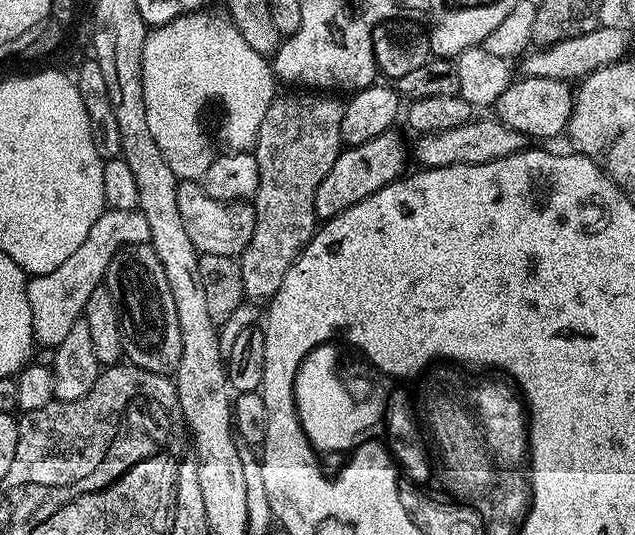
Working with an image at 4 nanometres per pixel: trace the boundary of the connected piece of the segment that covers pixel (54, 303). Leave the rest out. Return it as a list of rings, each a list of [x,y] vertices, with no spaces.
[[[107,208],[93,222],[85,242],[57,266],[49,274],[31,276],[27,281],[29,294],[29,310],[33,310],[33,330],[35,339],[40,345],[54,346],[65,342],[69,330],[73,330],[73,322],[81,319],[85,310],[85,302],[89,302],[89,294],[97,290],[107,279],[109,262],[119,253],[125,244],[146,244],[151,239],[149,222],[145,214],[138,210],[113,210]]]

